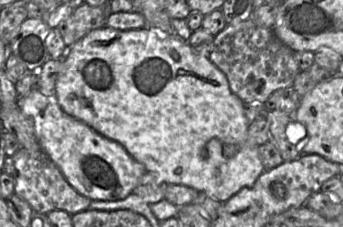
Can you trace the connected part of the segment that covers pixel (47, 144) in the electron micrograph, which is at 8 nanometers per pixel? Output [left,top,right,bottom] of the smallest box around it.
[17,90,146,201]

